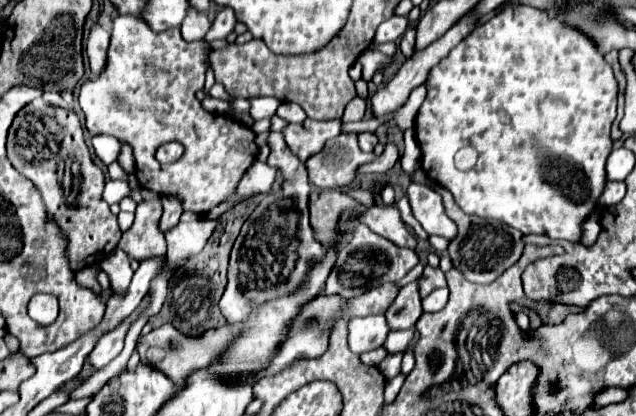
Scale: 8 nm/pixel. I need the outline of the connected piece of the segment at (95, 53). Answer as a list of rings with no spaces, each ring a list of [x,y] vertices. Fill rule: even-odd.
[[[93,24],[91,36],[87,42],[87,56],[91,64],[91,72],[101,76],[105,64],[107,64],[107,50],[109,50],[109,36],[111,32],[105,30],[101,24]]]

